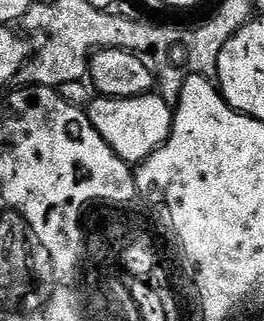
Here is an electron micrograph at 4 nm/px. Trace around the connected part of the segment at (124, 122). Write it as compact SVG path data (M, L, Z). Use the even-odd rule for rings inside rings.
M157 92L131 96L130 98L94 97L87 107L87 113L95 132L107 140L107 144L124 162L140 164L151 156L167 140L173 127L174 107L161 98Z

